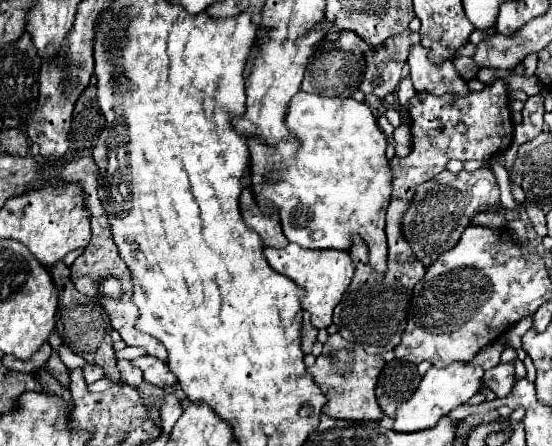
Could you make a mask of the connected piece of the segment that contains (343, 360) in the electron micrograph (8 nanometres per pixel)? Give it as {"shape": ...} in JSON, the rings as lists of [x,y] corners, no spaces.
{"shape":[[[339,333],[329,335],[323,345],[323,353],[317,357],[315,365],[309,367],[309,373],[327,397],[323,413],[333,419],[379,421],[383,417],[383,411],[377,405],[373,389],[383,365],[385,361],[381,355],[367,355],[359,343],[349,343]]]}

